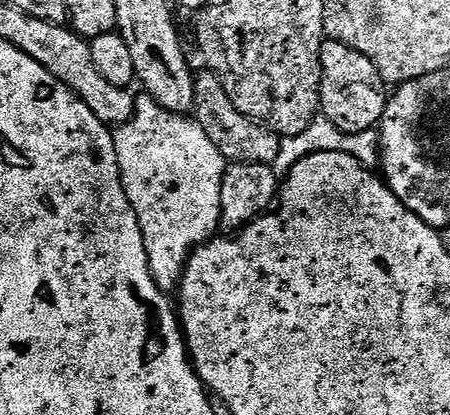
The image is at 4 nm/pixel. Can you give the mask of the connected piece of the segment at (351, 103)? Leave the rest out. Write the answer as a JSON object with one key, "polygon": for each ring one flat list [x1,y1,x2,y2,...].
{"polygon":[[326,40,321,44,320,113,343,133,362,133,380,123,387,101,387,84,379,76,375,64,359,51,342,42]]}

